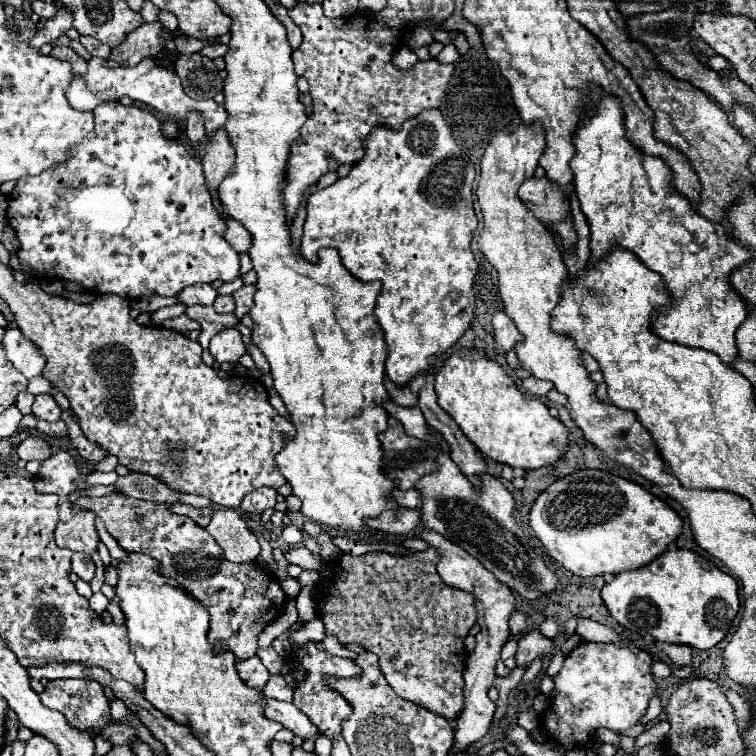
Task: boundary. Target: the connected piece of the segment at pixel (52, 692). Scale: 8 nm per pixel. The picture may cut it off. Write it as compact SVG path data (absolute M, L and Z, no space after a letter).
M50 680L44 686L40 700L44 706L64 714L66 722L80 732L100 734L106 728L108 718L110 718L110 704L104 696L104 688L94 680Z

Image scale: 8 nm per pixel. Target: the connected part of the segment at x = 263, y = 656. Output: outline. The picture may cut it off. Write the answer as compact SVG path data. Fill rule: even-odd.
M272 646L266 649L259 649L257 656L260 657L261 662L268 669L271 675L277 675L281 673L283 658L280 657Z

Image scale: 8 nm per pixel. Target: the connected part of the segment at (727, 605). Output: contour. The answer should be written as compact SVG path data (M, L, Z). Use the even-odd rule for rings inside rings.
M668 550L644 568L628 570L602 588L602 600L610 616L630 632L650 634L658 642L686 644L710 650L730 630L738 614L738 584L710 560L690 550Z

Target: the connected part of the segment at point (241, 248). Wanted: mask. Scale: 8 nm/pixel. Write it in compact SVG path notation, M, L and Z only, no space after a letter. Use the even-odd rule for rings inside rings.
M220 206L220 212L222 212L222 220L226 222L226 232L224 232L222 236L228 240L228 244L230 244L238 254L248 252L248 248L252 246L252 236L250 236L250 232L248 232L238 220L230 218L230 216L226 214L226 210L224 210L224 206Z

